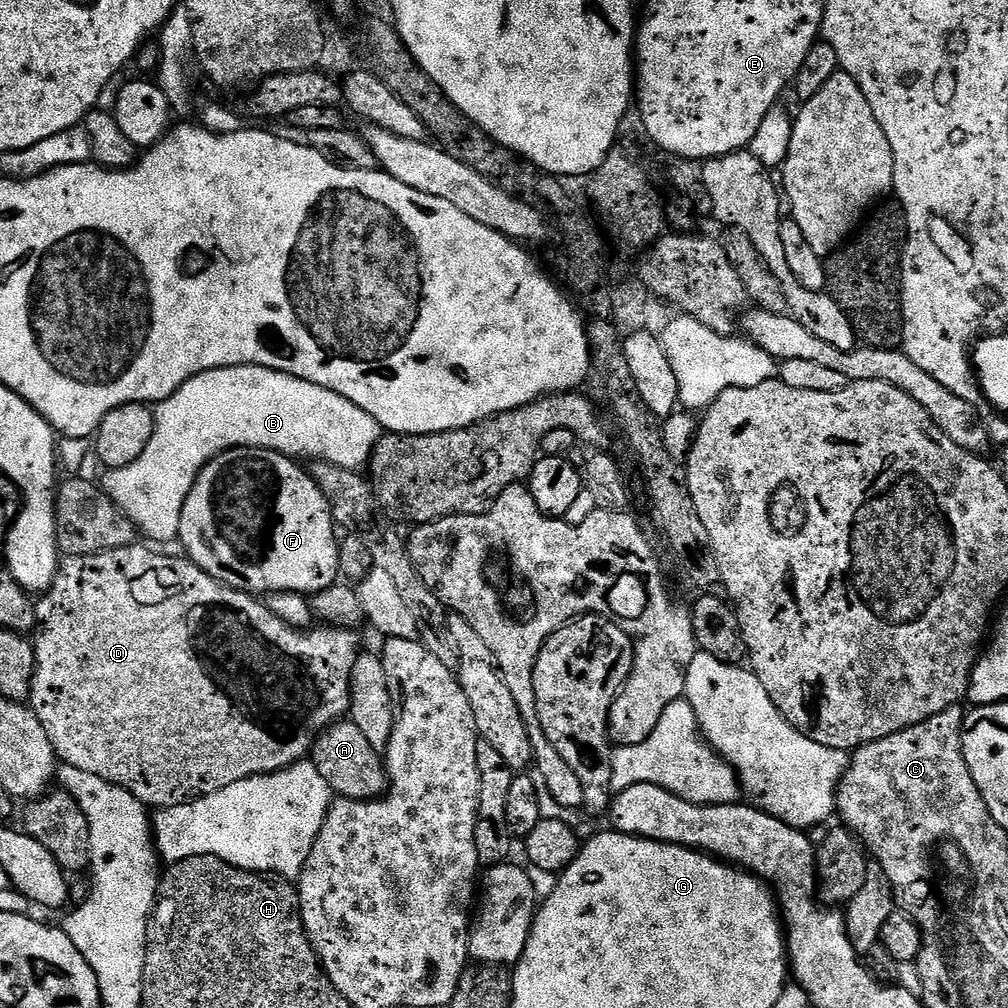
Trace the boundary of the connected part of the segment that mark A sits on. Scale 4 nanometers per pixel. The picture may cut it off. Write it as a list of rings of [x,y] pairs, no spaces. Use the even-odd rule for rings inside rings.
[[[345,718],[329,726],[316,737],[316,744],[310,753],[310,760],[316,764],[319,774],[326,778],[337,797],[346,800],[379,800],[388,790],[390,777],[386,771],[381,753]]]

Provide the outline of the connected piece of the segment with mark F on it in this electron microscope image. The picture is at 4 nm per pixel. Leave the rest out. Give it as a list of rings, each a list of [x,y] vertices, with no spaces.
[[[232,448],[215,456],[198,474],[182,506],[178,544],[185,548],[187,559],[210,574],[210,578],[257,598],[271,592],[311,594],[337,583],[338,525],[311,471],[303,472],[296,464],[299,463],[293,457],[265,448]]]

